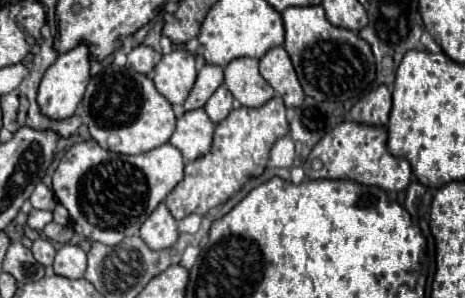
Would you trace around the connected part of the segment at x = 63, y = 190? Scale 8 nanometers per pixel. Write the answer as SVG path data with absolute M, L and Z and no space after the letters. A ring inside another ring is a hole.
M85 140L71 146L61 158L53 174L53 192L55 196L59 194L59 204L67 208L71 216L71 226L77 234L91 242L97 240L107 246L117 246L121 240L135 236L147 216L157 208L157 204L163 202L165 196L183 180L183 166L185 162L181 152L171 144L163 144L139 156L123 156L103 150L95 140Z

